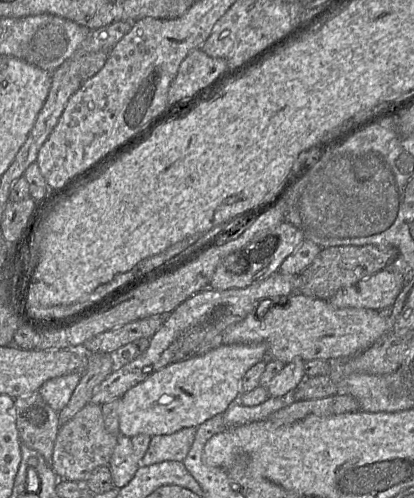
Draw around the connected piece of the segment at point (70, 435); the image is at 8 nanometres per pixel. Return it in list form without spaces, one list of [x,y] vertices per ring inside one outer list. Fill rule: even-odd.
[[[88,403],[72,419],[60,425],[52,456],[51,468],[59,480],[84,482],[100,466],[108,466],[118,436],[106,430],[102,405]]]

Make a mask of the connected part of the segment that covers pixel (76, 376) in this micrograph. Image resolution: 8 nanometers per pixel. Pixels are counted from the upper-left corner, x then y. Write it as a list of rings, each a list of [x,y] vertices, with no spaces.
[[[73,372],[46,381],[38,390],[44,401],[56,412],[61,411],[80,382],[82,373]]]

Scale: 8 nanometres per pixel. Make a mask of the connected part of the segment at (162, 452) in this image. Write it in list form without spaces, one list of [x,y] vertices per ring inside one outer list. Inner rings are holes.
[[[187,427],[173,434],[151,437],[140,466],[149,466],[164,461],[183,462],[194,442],[195,434],[196,427]]]

